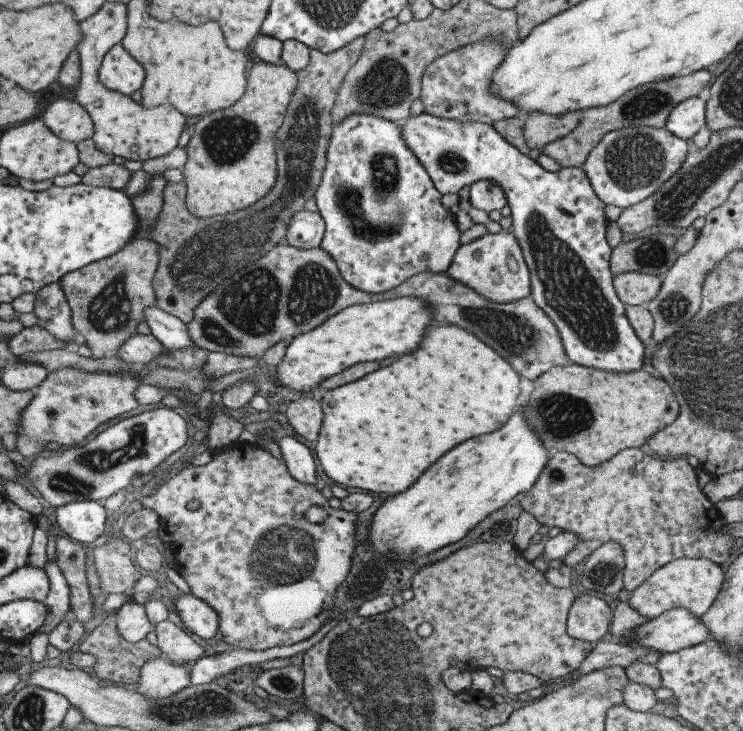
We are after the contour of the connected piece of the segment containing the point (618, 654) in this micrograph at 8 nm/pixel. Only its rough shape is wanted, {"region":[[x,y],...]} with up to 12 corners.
{"region":[[613,638],[593,644],[574,671],[588,674],[635,660],[655,665],[661,652],[641,646],[627,648]]}

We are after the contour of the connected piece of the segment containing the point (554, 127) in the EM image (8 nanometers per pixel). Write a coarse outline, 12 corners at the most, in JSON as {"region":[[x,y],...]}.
{"region":[[581,110],[524,116],[523,140],[541,151],[567,136]]}

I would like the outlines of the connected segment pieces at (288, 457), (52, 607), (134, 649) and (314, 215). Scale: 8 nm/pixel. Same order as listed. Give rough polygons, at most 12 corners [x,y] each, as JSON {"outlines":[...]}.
{"outlines":[[[291,436],[278,448],[289,474],[314,486],[315,460]],[[56,560],[42,570],[49,589],[45,622],[35,634],[47,634],[69,615],[69,590]],[[107,615],[77,646],[98,679],[139,682],[159,648],[127,642]],[[301,210],[284,239],[307,250],[320,246],[324,223],[317,212]]]}

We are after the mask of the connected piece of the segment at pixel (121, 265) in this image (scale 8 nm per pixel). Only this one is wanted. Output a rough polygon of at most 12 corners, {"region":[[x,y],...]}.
{"region":[[161,174],[131,198],[137,232],[117,254],[63,274],[80,342],[119,350],[155,304]]}

